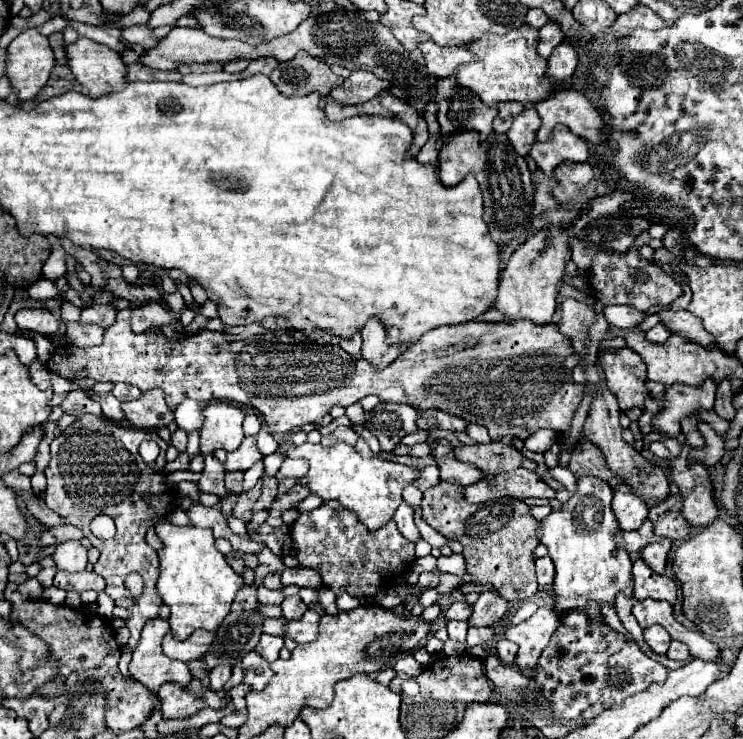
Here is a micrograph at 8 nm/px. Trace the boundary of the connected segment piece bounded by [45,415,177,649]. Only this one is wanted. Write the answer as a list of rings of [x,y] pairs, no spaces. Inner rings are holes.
[[[83,415],[51,441],[51,463],[45,469],[47,507],[55,511],[67,525],[79,527],[91,545],[99,549],[101,557],[93,569],[105,579],[105,593],[115,601],[115,605],[129,611],[125,619],[131,631],[127,643],[129,649],[137,647],[143,625],[159,615],[159,607],[163,603],[155,587],[159,577],[157,553],[147,545],[145,533],[149,527],[173,513],[177,501],[177,495],[167,485],[167,475],[163,473],[163,465],[167,463],[165,455],[159,455],[155,465],[147,465],[141,459],[139,445],[145,439],[153,439],[159,449],[167,451],[169,447],[169,443],[157,437],[155,431],[121,427],[103,417]],[[97,515],[109,515],[115,521],[117,535],[113,539],[101,541],[91,533],[89,523]],[[129,573],[139,573],[143,577],[141,597],[131,597],[127,591],[125,577]]]

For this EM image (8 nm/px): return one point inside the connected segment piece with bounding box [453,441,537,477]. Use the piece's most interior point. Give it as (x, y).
(494, 458)

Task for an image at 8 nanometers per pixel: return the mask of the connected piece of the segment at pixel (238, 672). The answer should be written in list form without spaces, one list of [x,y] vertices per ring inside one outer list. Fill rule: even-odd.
[[[240,664],[235,665],[233,667],[231,678],[229,679],[229,681],[226,683],[226,685],[222,689],[223,695],[226,695],[226,698],[229,698],[228,691],[234,686],[237,686],[240,683],[242,683],[242,679],[243,679],[243,670]]]

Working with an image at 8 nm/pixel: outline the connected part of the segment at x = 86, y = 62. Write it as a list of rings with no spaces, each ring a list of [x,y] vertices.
[[[79,37],[77,43],[67,45],[65,49],[69,67],[75,79],[87,87],[89,97],[97,99],[121,91],[127,85],[127,65],[117,51],[85,37]]]

